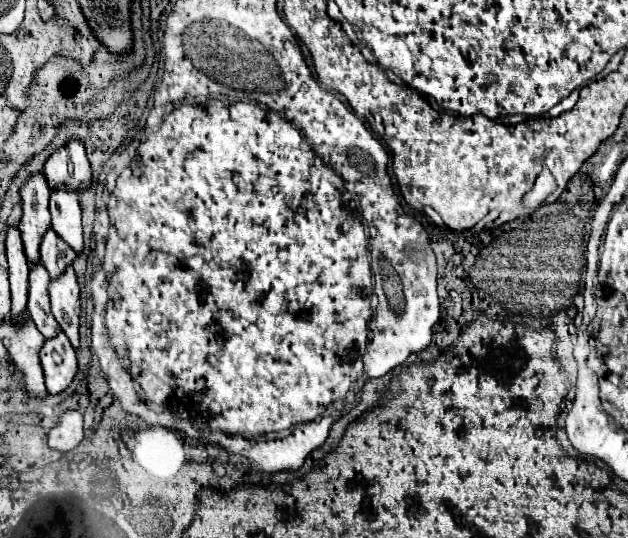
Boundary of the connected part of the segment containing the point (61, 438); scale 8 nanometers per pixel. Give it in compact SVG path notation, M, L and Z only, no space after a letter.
M68 410L58 418L58 426L48 432L50 448L66 454L74 450L82 442L82 414L76 410Z

